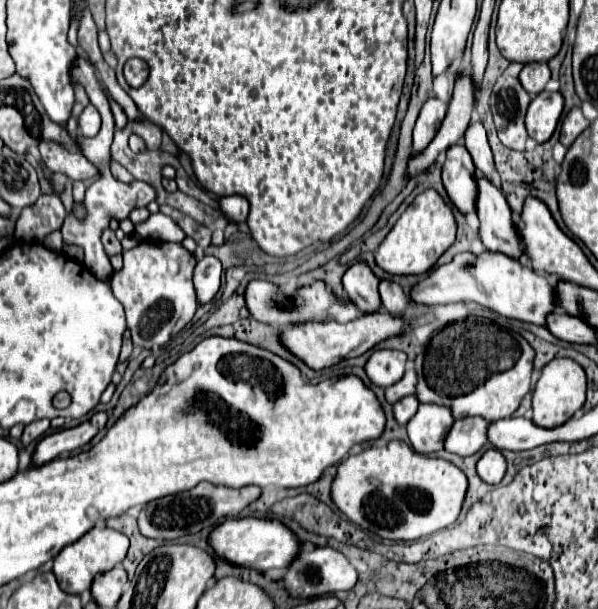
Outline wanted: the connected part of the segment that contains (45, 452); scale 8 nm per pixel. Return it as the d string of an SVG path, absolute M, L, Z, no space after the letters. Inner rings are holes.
M101 411L77 427L63 429L63 431L43 437L37 445L35 455L33 455L33 465L49 463L49 461L57 459L61 453L71 453L71 451L87 445L107 425L109 415L111 415L109 411Z

